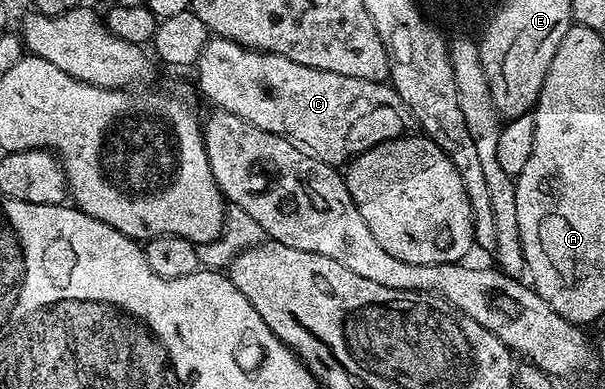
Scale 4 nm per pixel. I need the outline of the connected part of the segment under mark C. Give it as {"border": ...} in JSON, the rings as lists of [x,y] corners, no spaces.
{"border":[[[213,36],[203,46],[195,65],[196,72],[197,88],[213,103],[214,109],[235,114],[251,122],[251,126],[291,142],[291,146],[303,154],[334,166],[348,165],[354,156],[360,156],[362,152],[388,140],[399,139],[415,124],[392,83],[347,78],[347,74],[331,74],[331,70],[299,66],[299,62],[291,62],[291,58],[270,52],[256,52],[254,48],[244,48],[242,44],[225,40],[221,36]]]}

